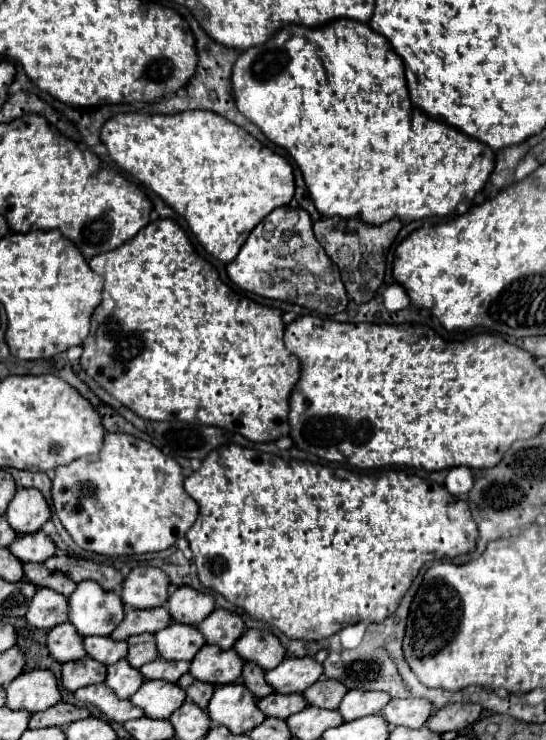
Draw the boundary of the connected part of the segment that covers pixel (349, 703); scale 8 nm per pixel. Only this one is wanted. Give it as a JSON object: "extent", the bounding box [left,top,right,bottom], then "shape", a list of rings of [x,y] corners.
{"extent":[338,691,390,721],"shape":[[[348,691],[338,707],[344,721],[354,721],[366,715],[376,715],[390,701],[386,693],[380,691]]]}

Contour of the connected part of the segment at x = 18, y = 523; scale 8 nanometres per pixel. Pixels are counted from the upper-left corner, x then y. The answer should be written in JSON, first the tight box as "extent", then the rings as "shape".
{"extent":[6,489,50,535],"shape":[[[18,489],[6,509],[6,519],[18,535],[36,533],[50,519],[50,509],[38,489]]]}

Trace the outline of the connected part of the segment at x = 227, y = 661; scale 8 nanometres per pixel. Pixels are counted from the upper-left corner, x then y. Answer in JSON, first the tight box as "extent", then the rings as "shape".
{"extent":[190,645,244,685],"shape":[[[204,645],[196,657],[190,661],[190,675],[204,683],[226,685],[234,683],[242,673],[244,661],[236,655],[236,651],[222,651],[214,645]]]}

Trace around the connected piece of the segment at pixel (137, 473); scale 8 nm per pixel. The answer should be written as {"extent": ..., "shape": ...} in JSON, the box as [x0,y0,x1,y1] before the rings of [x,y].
{"extent":[52,433,198,557],"shape":[[[106,433],[102,451],[96,457],[82,457],[70,465],[54,469],[52,505],[72,541],[84,551],[106,557],[164,551],[172,547],[176,539],[186,535],[198,515],[198,505],[184,491],[182,481],[184,477],[180,465],[152,443],[126,433]]]}

